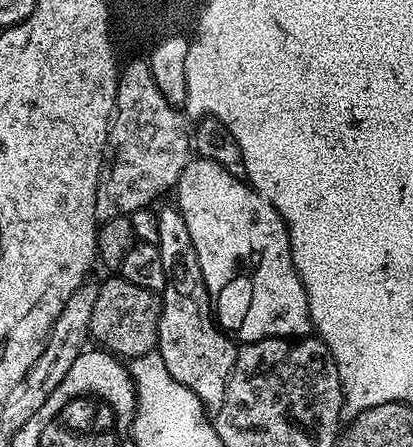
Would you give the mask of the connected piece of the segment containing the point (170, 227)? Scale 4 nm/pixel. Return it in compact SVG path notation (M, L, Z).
M175 206L155 209L154 215L155 243L160 246L162 266L166 270L156 339L158 351L162 362L166 362L166 370L170 370L178 382L194 390L205 412L214 414L226 398L226 386L238 348L233 337L218 327L214 301L202 278L202 266L198 266L198 254L194 250L194 242L190 242L190 230L186 230L186 218L182 218L179 208Z

